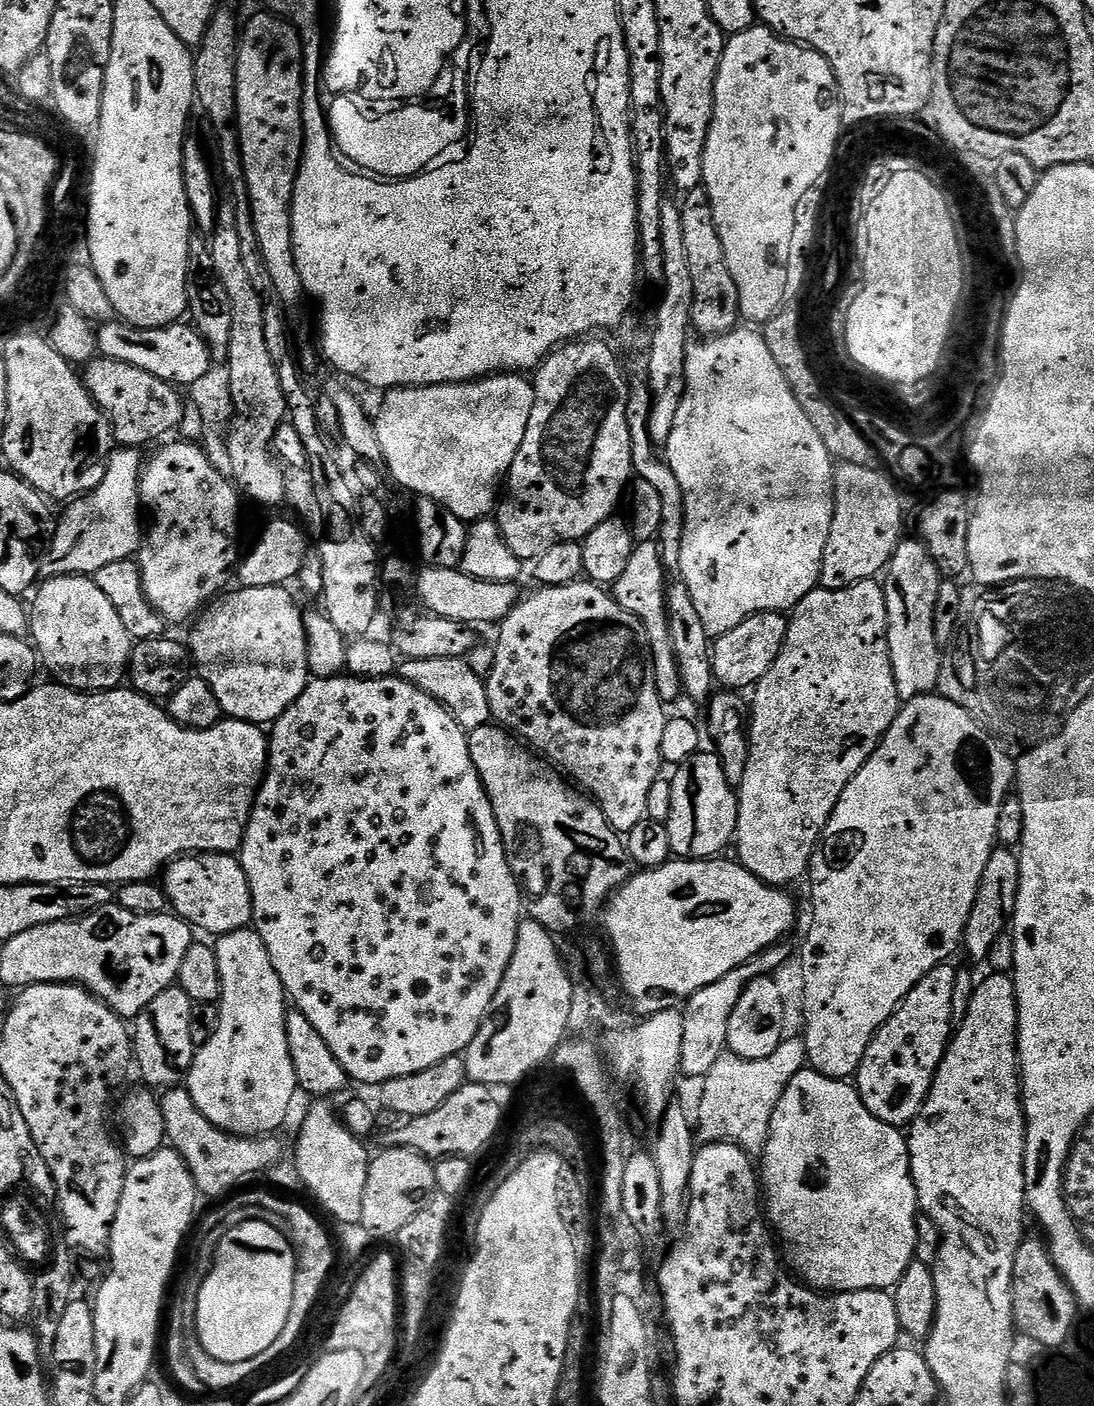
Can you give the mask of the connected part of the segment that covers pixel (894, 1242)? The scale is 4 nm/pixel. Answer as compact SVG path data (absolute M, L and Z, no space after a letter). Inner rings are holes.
M805 1066L801 1072L794 1074L794 1078L790 1078L790 1082L770 1118L768 1141L764 1147L762 1159L764 1161L761 1164L759 1161L758 1164L758 1176L762 1181L762 1204L766 1209L767 1223L774 1229L786 1256L786 1251L788 1251L794 1272L794 1267L796 1267L795 1275L807 1287L819 1290L824 1294L874 1290L875 1288L895 1289L902 1274L906 1274L906 1270L916 1259L916 1218L918 1215L918 1201L916 1187L912 1181L908 1141L901 1129L896 1128L893 1124L883 1124L881 1120L874 1118L874 1114L870 1114L870 1110L866 1110L859 1092L848 1080L826 1078L821 1072L815 1072L812 1067Z

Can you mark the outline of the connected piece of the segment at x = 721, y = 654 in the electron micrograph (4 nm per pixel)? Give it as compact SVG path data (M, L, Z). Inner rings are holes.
M759 612L746 622L726 630L726 634L715 637L710 648L712 674L717 685L728 690L751 689L770 670L786 642L789 617L782 612Z

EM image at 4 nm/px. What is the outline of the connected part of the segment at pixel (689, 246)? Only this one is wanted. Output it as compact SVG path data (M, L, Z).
M703 186L683 193L680 213L686 263L690 265L694 281L692 328L700 331L699 335L704 338L722 336L733 331L741 319L738 286L734 286L734 278L730 278L730 266L726 266L726 250L722 250L722 238L718 238L712 203Z

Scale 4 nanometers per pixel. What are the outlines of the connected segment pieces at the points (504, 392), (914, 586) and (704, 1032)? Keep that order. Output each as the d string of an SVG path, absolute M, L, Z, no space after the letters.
M502 372L490 376L482 376L478 380L467 380L461 384L431 384L421 388L393 388L383 393L384 401L380 404L380 413L375 413L376 433L378 446L382 446L384 468L408 492L417 492L425 496L425 501L433 505L450 510L458 514L458 518L465 522L475 522L493 515L498 504L496 487L501 487L502 481L507 477L510 466L514 462L514 454L518 454L518 446L522 446L522 438L526 438L526 425L530 422L530 410L534 410L536 390L533 381L524 374Z
M901 539L882 576L888 615L890 662L898 694L904 702L936 692L942 659L942 646L934 634L934 602L938 602L942 573L923 540L908 539Z
M781 942L759 952L742 966L730 970L730 974L722 974L718 982L710 982L710 986L702 986L693 996L687 997L682 1011L682 1042L680 1043L680 1071L686 1077L703 1078L718 1062L718 1058L728 1047L728 1031L730 1030L730 1014L734 1014L734 1006L738 1006L738 998L746 990L746 986L759 976L772 976L788 960L787 943Z

